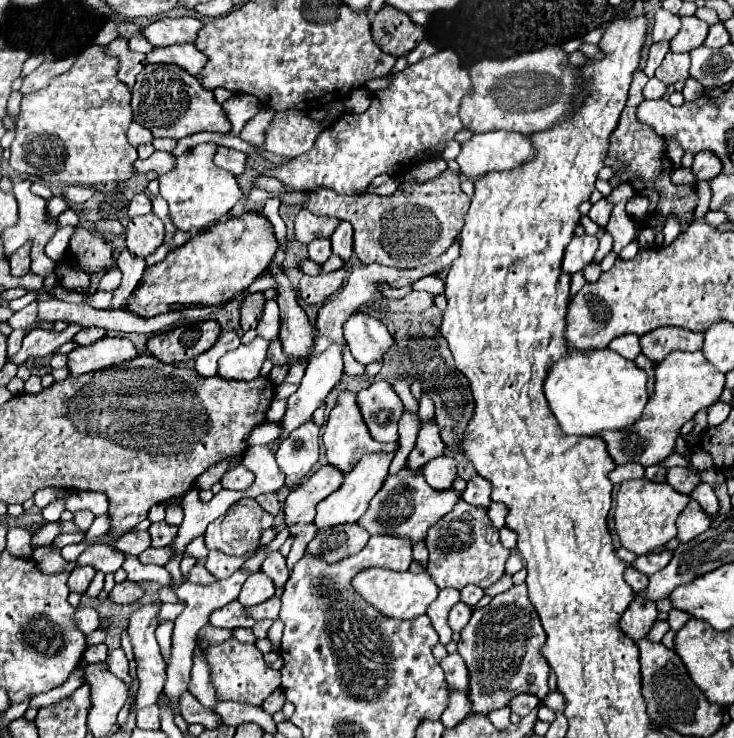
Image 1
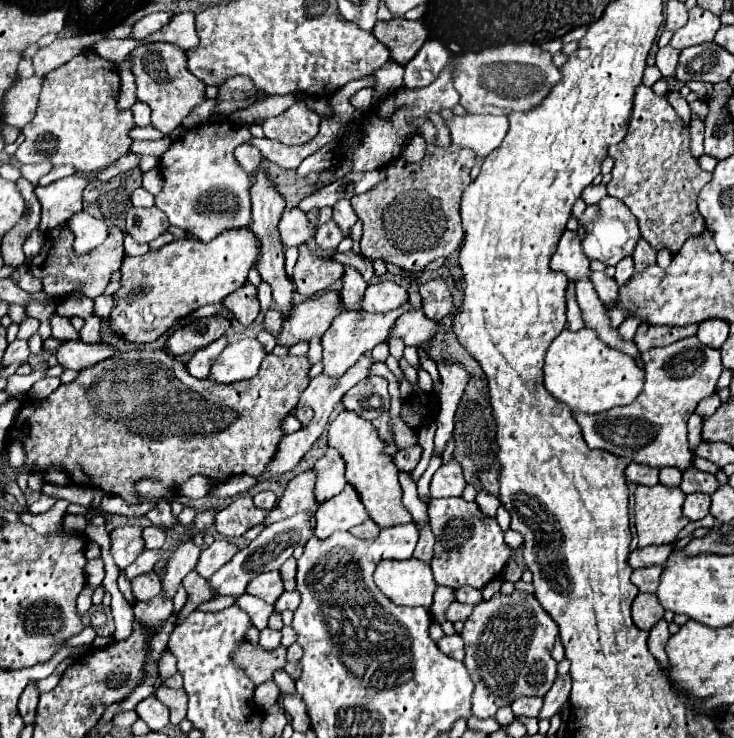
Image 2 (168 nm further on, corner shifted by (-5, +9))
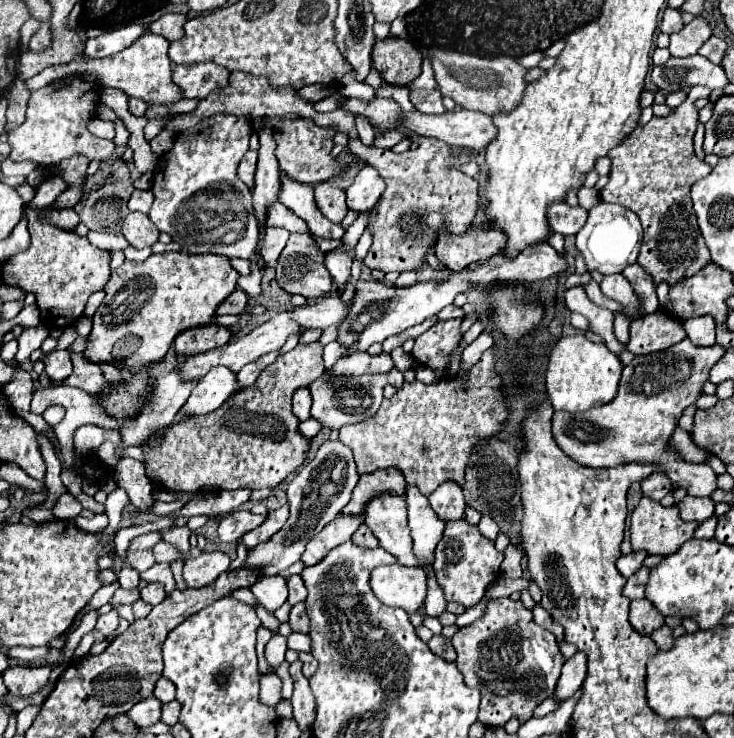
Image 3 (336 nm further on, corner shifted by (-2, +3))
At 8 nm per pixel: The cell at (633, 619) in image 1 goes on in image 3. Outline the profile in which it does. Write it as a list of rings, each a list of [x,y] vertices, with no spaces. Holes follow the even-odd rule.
[[[648,598],[630,602],[630,624],[640,634],[652,634],[660,626],[664,626],[664,616],[650,604]]]

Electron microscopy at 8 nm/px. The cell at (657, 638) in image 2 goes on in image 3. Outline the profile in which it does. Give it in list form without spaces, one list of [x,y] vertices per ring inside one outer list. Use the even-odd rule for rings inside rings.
[[[662,626],[662,628],[658,628],[658,630],[654,630],[652,634],[650,634],[650,638],[656,642],[656,646],[660,648],[660,650],[666,650],[664,646],[672,646],[674,644],[674,636],[672,636],[672,628],[668,628],[668,626]]]

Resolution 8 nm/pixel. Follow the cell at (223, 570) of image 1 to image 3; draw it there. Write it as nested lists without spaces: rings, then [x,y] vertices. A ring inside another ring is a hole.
[[[202,552],[198,558],[188,558],[184,562],[184,582],[188,588],[202,588],[216,580],[230,566],[230,558],[222,552]]]

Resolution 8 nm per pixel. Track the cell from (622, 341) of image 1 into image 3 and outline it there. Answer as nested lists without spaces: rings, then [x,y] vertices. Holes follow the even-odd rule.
[[[614,274],[614,276],[604,276],[602,282],[600,282],[600,288],[602,292],[612,298],[612,300],[618,300],[620,304],[626,306],[628,314],[630,314],[630,320],[636,318],[636,310],[640,306],[630,282],[622,276],[622,274]]]

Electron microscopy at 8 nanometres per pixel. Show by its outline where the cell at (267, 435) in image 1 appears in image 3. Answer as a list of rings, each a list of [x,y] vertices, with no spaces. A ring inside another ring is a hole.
[[[310,418],[310,420],[306,420],[306,422],[300,424],[300,432],[304,436],[308,436],[308,438],[314,438],[322,428],[324,428],[324,424],[318,422],[318,420],[314,420],[314,418]]]

